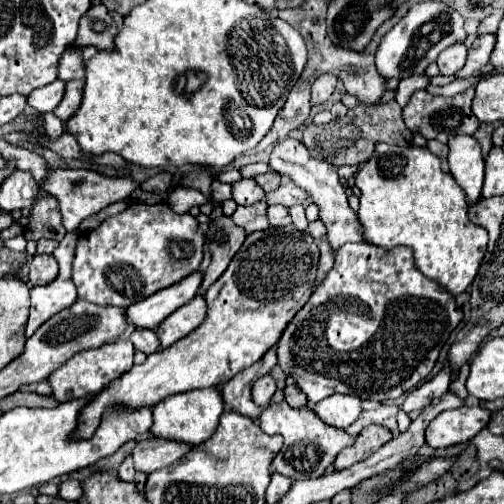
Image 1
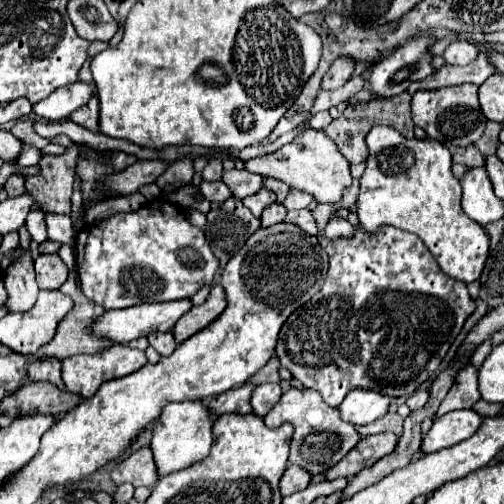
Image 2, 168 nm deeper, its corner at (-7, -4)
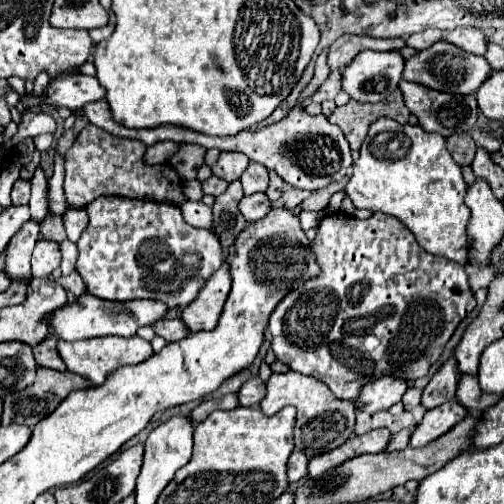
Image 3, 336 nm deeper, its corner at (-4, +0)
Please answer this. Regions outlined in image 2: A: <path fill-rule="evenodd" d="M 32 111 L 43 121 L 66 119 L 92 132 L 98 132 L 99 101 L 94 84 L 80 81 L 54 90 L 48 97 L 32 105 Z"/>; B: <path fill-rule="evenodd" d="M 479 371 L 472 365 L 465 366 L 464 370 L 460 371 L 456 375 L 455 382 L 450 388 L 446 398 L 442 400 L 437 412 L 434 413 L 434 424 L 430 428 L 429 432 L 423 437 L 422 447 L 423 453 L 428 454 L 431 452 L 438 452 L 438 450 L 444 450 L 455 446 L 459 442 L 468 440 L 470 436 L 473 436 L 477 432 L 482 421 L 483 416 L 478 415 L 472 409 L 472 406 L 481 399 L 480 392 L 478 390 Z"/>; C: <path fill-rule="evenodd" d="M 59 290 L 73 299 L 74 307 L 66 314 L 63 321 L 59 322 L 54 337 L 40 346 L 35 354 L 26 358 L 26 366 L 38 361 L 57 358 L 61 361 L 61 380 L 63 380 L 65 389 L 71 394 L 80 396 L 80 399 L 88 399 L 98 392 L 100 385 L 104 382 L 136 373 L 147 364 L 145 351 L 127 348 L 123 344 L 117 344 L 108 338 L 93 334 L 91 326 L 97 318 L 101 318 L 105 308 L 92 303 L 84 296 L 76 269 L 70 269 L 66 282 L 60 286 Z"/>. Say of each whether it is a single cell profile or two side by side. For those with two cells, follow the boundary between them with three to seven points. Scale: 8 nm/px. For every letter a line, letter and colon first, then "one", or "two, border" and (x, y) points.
A: two, border (94, 92), (89, 100), (76, 108), (68, 118)
B: two, border (471, 409), (453, 409), (434, 419)
C: two, border (115, 344), (100, 353), (77, 353), (61, 361)

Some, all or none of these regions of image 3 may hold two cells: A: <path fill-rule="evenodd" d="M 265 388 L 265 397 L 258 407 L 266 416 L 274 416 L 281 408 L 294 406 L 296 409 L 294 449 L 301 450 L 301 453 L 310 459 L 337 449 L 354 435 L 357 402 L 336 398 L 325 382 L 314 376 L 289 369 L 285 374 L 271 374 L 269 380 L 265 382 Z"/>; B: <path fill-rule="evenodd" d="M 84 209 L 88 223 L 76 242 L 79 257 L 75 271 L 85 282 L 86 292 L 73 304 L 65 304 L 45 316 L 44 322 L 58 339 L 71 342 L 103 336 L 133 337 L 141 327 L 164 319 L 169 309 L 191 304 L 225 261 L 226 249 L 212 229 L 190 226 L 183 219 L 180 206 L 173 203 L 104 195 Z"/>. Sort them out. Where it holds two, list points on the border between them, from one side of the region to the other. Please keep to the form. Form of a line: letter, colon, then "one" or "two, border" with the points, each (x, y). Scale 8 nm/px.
A: one
B: two, border (86, 292), (105, 300), (124, 301), (135, 297), (149, 297), (160, 300), (169, 308)

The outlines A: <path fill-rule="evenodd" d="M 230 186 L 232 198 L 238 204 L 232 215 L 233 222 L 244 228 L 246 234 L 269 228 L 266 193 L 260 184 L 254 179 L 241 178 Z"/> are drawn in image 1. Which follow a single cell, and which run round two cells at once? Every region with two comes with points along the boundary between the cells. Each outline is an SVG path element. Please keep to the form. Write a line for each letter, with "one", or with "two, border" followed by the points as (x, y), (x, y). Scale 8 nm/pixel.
A: two, border (265, 200), (261, 199), (250, 204), (238, 205)

